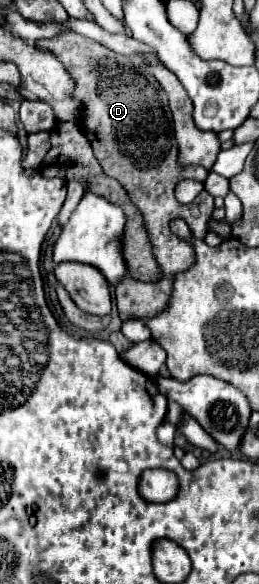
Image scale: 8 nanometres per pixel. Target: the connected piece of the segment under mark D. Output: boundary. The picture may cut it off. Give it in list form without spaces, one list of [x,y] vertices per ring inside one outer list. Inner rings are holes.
[[[62,31],[52,39],[38,39],[36,47],[46,47],[48,51],[52,51],[70,71],[76,83],[74,99],[80,99],[82,103],[80,125],[88,141],[92,143],[94,157],[98,159],[108,177],[118,179],[118,183],[126,189],[130,201],[142,213],[154,257],[162,267],[162,279],[158,283],[142,283],[128,277],[116,283],[116,303],[120,319],[128,321],[154,317],[168,303],[174,273],[186,271],[194,263],[192,245],[176,239],[176,235],[172,235],[168,229],[168,221],[174,217],[184,217],[194,235],[204,239],[206,223],[214,211],[214,199],[210,193],[204,191],[204,197],[194,199],[190,205],[182,205],[174,199],[174,187],[180,179],[186,177],[196,177],[204,181],[208,171],[204,173],[204,169],[200,167],[180,169],[176,165],[178,151],[166,91],[162,91],[160,83],[148,73],[148,69],[144,69],[140,63],[134,63],[132,57],[120,55],[74,31]]]

